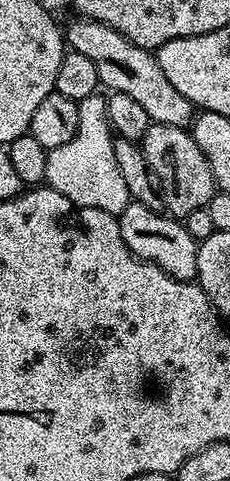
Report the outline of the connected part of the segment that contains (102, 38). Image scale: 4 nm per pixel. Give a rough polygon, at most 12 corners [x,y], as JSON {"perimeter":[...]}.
{"perimeter":[[96,20],[65,28],[100,85],[153,124],[190,129],[195,105],[158,59]]}

